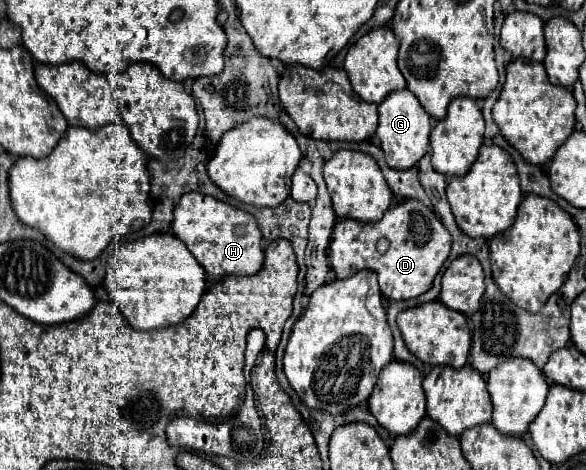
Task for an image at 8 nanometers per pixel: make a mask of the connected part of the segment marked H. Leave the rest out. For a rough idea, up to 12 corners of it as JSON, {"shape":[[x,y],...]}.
{"shape":[[204,193],[174,207],[172,233],[208,275],[264,265],[254,215]]}

